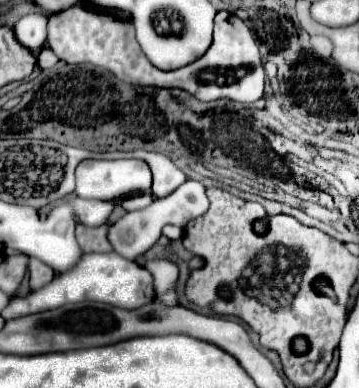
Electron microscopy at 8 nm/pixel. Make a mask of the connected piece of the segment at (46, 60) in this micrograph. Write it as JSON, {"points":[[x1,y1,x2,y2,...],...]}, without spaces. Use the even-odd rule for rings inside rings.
{"points":[[41,49,41,53,37,55,37,65,39,65,41,69,53,67,57,61,59,61,59,59,57,59,57,55,55,55,51,49]]}

